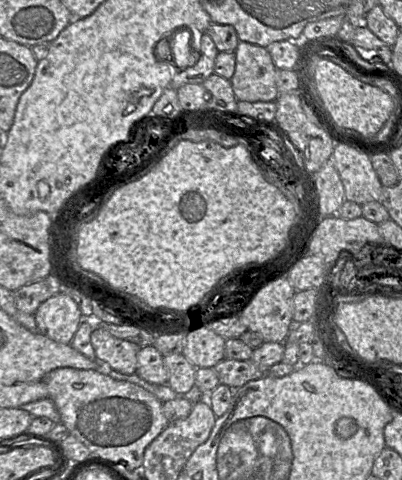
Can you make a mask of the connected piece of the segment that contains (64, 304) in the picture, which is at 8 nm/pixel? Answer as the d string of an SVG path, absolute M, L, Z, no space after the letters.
M63 292L41 303L34 317L37 332L62 344L71 343L84 319L79 305Z

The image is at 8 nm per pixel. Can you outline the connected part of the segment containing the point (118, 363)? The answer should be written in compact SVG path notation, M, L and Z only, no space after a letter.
M95 325L91 334L91 343L96 359L102 366L109 366L123 374L133 374L137 369L139 346L113 336L102 326Z

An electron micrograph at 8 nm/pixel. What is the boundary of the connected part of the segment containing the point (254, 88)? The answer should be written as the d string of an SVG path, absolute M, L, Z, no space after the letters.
M239 40L235 58L235 71L230 82L237 100L275 101L279 96L277 68L267 48Z

